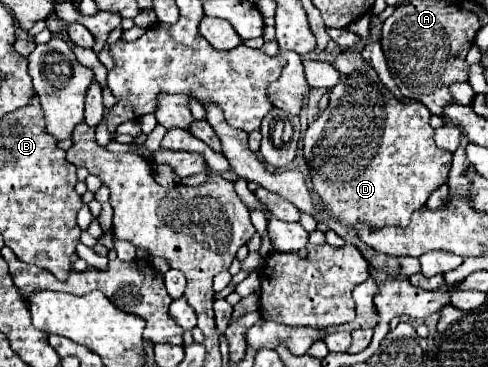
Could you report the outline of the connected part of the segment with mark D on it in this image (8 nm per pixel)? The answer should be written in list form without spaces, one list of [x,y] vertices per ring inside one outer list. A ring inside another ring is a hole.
[[[342,52],[332,64],[342,70],[342,82],[332,88],[328,108],[304,134],[304,158],[312,174],[314,192],[320,196],[324,210],[346,226],[362,222],[372,228],[404,228],[412,212],[426,206],[432,190],[448,182],[452,154],[436,146],[434,128],[428,124],[430,110],[414,100],[396,102],[394,94],[378,82],[378,74],[358,52]]]

